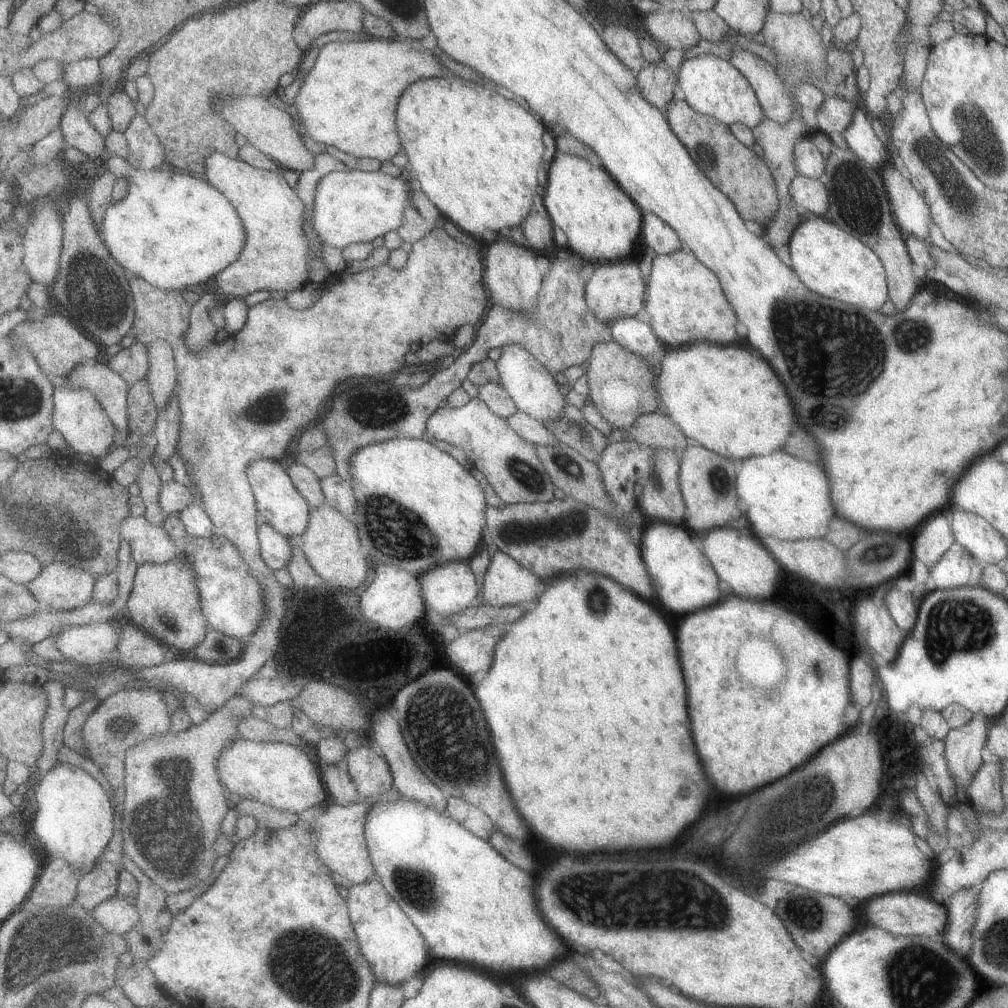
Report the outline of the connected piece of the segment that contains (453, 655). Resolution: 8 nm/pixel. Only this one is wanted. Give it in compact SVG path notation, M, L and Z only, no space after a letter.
M487 626L479 630L461 632L459 640L449 642L447 656L451 658L457 672L465 674L477 674L477 672L489 672L495 664L495 654L499 648L499 642L505 638L507 628L499 626Z

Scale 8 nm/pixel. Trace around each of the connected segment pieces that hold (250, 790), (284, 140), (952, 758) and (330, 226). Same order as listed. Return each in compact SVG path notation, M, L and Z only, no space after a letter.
M245 738L233 740L219 760L223 784L241 798L257 800L273 810L287 810L299 814L307 808L319 808L327 800L325 782L313 754L293 744L261 744Z
M233 96L223 106L223 120L231 124L231 132L243 134L251 146L277 160L283 170L293 170L301 174L315 168L315 154L307 150L301 138L303 130L299 120L283 112L279 106L273 106L273 100L265 100L259 96Z
M979 714L977 718L969 720L965 726L949 730L945 736L945 762L949 776L955 784L953 790L963 788L967 790L975 772L981 766L981 748L985 746L987 740L987 722L985 714Z
M333 172L319 180L315 204L313 204L313 226L319 238L335 248L345 250L353 244L367 244L389 232L399 232L407 222L409 198L413 196L413 186L403 178L389 176L385 172Z

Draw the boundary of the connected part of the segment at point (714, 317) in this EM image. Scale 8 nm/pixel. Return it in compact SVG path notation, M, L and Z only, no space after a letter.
M681 250L669 256L655 256L647 286L647 314L651 316L649 324L665 350L691 346L695 342L711 342L719 346L743 344L743 338L739 338L735 330L737 314L721 290L719 276L699 262L693 252Z

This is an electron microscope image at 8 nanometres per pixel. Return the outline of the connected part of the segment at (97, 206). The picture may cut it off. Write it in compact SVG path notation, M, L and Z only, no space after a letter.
M103 168L99 180L89 190L89 208L91 208L97 230L101 230L101 226L103 226L109 206L113 206L115 188L117 188L117 176L111 170Z

